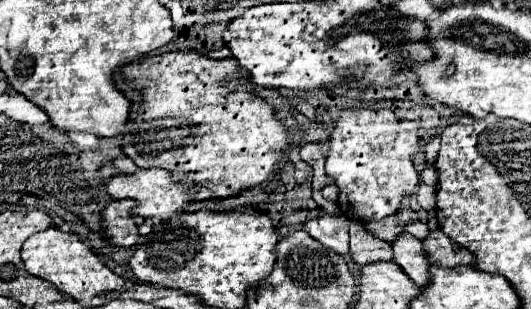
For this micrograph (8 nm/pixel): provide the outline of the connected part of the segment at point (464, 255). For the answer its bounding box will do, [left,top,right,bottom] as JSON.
[422,229,474,267]

